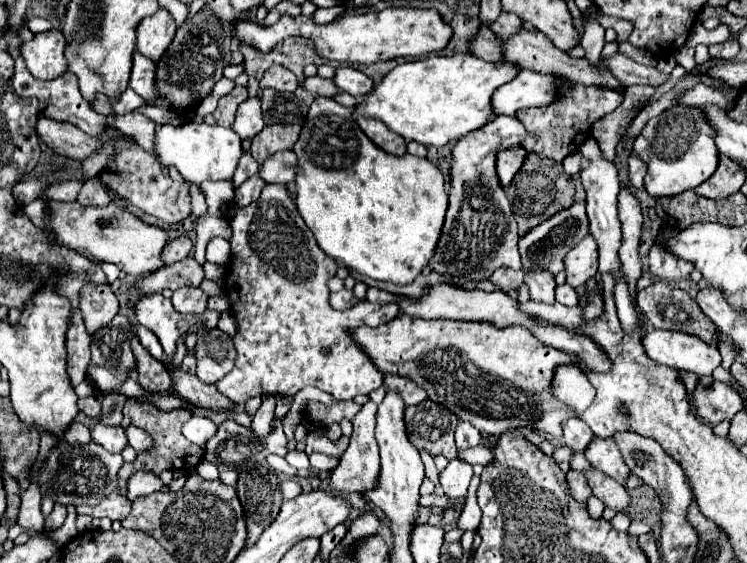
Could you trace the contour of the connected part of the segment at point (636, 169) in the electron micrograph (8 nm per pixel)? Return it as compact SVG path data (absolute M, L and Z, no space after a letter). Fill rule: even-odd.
M630 157L630 159L628 159L628 165L630 165L630 171L628 171L630 187L632 187L632 189L644 189L646 165L644 165L640 159L636 159L636 157Z

